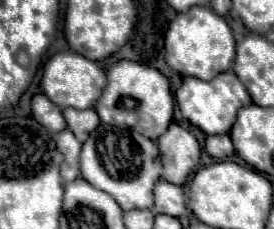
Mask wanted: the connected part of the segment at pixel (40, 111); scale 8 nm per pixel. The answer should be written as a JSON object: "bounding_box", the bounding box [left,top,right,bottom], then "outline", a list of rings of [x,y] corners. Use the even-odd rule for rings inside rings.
{"bounding_box":[32,94,66,132],"outline":[[[36,94],[32,98],[32,116],[50,132],[60,132],[66,128],[62,110],[44,94]]]}

